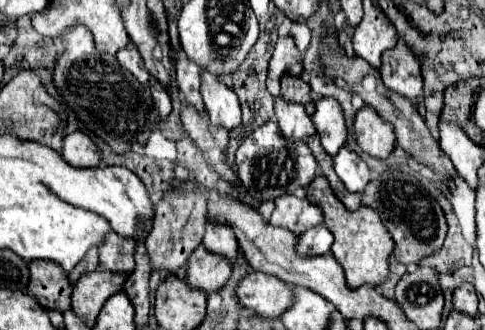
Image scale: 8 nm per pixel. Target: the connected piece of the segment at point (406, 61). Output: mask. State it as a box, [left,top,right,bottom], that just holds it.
[379,41,423,105]

